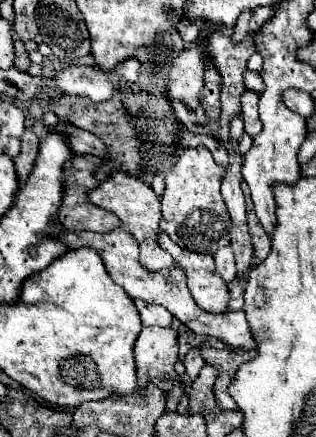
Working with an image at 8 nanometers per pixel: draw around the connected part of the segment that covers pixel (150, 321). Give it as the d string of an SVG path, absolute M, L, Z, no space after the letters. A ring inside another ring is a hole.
M134 301L138 311L140 311L140 317L142 317L142 323L148 325L148 327L170 327L172 325L172 315L160 307L160 305L150 305L150 303L144 303L144 301Z

